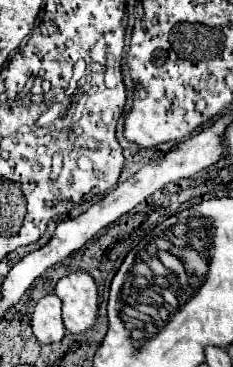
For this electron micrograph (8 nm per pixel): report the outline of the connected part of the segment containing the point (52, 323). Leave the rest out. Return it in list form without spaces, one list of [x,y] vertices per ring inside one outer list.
[[[56,294],[44,296],[32,314],[32,334],[40,344],[54,344],[64,338],[64,324],[60,316],[60,298]]]

